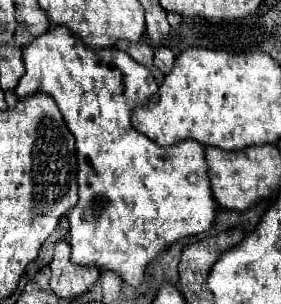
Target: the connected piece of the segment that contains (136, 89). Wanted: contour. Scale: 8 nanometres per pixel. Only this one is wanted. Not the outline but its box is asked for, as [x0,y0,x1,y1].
[16,26,216,286]

